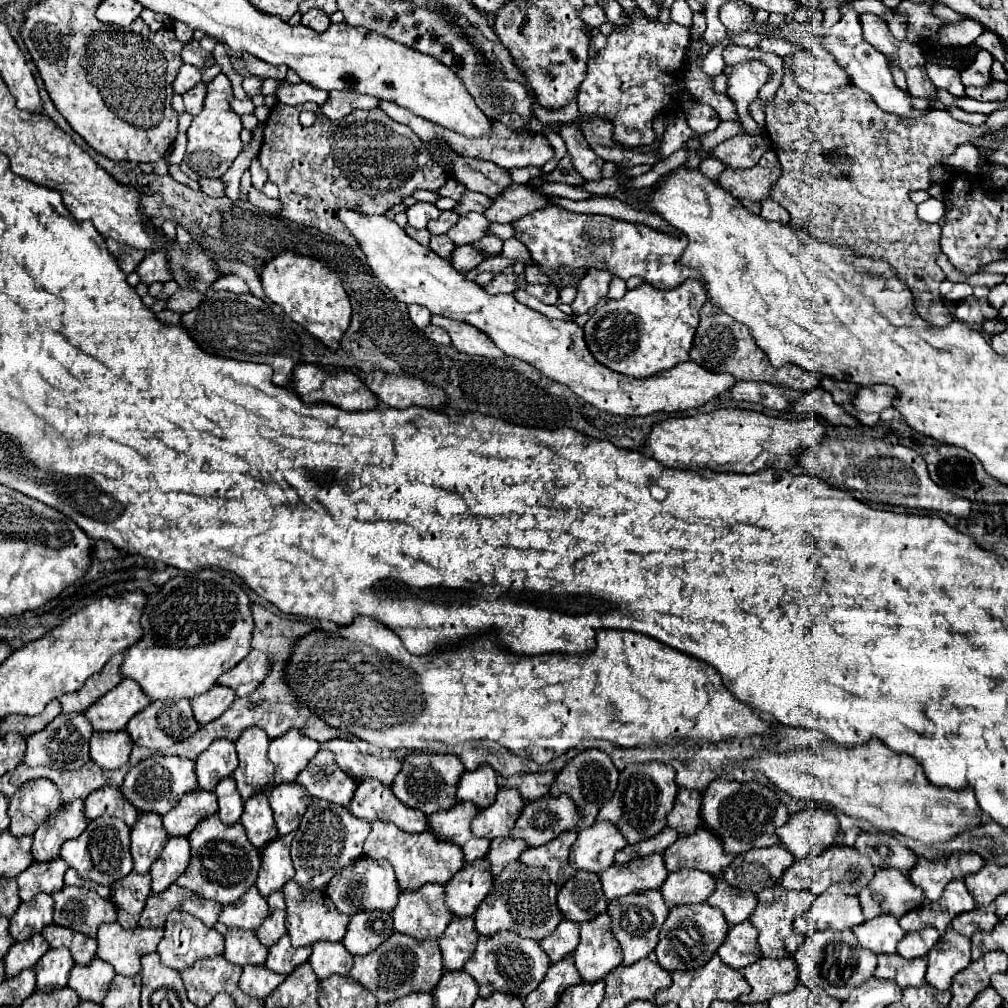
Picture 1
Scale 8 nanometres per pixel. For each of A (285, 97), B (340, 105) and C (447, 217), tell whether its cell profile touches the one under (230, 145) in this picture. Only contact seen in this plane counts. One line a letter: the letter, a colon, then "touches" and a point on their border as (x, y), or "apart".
A: apart
B: apart
C: apart

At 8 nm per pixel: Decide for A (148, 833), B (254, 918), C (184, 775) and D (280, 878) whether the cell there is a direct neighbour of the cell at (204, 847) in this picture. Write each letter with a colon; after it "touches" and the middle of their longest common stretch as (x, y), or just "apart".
A: apart
B: touches (240, 896)
C: apart
D: touches (259, 867)

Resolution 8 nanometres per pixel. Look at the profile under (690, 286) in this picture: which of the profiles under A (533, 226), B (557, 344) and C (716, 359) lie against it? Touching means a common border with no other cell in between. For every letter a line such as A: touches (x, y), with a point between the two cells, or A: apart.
A: touches (673, 287)
B: touches (618, 371)
C: touches (694, 330)

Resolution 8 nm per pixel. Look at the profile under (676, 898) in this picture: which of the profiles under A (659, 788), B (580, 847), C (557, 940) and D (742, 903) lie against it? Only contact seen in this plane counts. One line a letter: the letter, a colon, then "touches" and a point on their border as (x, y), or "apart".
A: apart
B: apart
C: apart
D: touches (713, 891)

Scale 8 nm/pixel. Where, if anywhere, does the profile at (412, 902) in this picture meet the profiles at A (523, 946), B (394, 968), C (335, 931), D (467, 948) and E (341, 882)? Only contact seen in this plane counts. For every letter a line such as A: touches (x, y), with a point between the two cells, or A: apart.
A: apart
B: touches (414, 937)
C: apart
D: touches (446, 928)
E: touches (396, 902)

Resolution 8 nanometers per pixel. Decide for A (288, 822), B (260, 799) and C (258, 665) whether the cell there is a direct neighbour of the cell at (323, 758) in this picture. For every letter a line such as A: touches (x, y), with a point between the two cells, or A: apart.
A: touches (305, 788)
B: apart
C: apart

